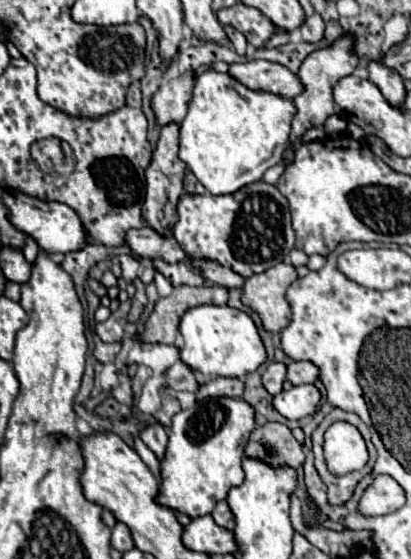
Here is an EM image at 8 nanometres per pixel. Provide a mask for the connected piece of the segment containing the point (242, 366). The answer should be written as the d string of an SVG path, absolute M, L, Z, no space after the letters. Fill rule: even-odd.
M197 305L185 311L179 323L179 331L185 339L181 347L181 359L203 377L239 377L257 371L267 355L263 341L257 333L253 319L229 305Z

